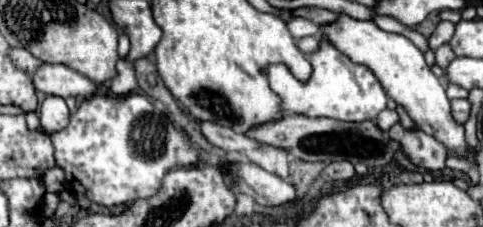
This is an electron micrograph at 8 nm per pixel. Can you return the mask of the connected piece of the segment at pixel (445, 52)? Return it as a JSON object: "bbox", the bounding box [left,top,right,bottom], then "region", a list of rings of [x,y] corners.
{"bbox":[435,44,455,68],"region":[[[443,44],[437,52],[435,52],[435,60],[437,60],[437,66],[441,68],[447,68],[451,64],[451,60],[455,58],[455,52],[451,50],[449,44]]]}

